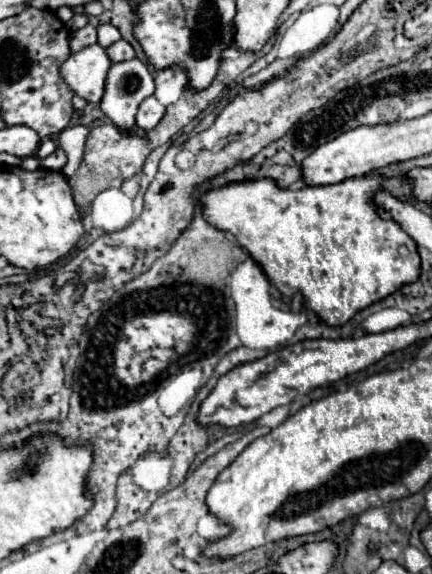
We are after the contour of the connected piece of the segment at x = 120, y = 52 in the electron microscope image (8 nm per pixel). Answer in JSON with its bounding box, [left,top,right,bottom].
[107,39,135,63]

